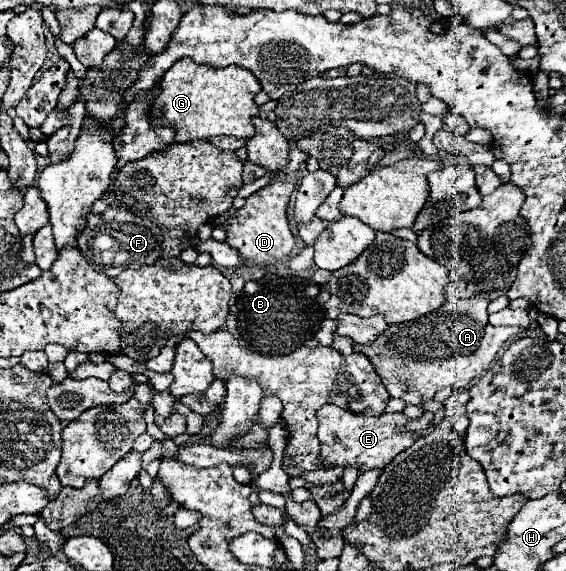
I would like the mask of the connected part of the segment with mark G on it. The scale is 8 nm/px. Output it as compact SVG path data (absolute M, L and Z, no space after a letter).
M185 57L163 75L159 83L159 95L155 97L149 111L151 123L171 125L177 133L177 143L187 143L193 139L211 139L217 135L251 139L255 135L251 119L259 115L259 107L255 103L257 93L259 81L253 77L253 73L235 65L225 69L209 69Z

